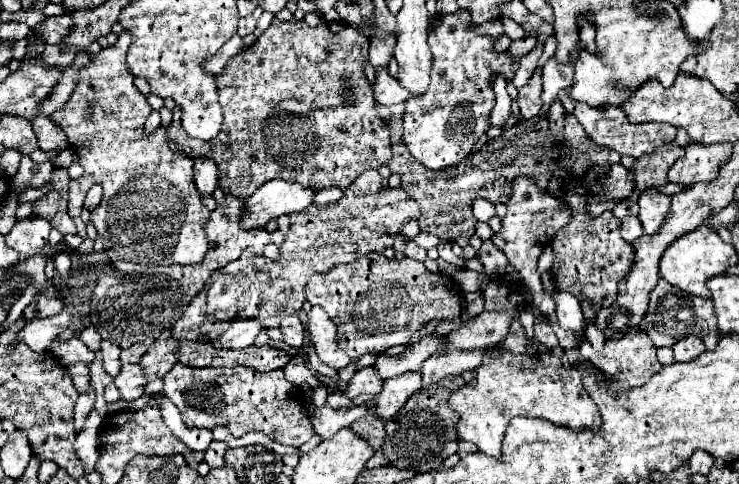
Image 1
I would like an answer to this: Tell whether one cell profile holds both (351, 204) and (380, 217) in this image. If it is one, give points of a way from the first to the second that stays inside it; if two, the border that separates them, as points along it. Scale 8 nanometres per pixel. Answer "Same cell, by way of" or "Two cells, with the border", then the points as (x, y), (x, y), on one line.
Same cell, by way of (364, 213)

